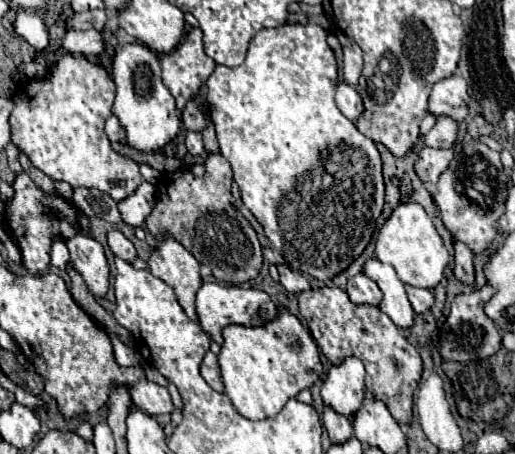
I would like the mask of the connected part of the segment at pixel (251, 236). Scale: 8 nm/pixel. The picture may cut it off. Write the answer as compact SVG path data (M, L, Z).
M209 155L205 161L205 175L203 177L195 177L191 171L187 169L177 169L173 173L167 173L159 179L159 183L155 185L155 197L157 203L151 211L151 215L145 219L149 231L153 237L161 237L165 233L173 235L193 257L197 257L197 261L201 265L209 265L213 271L213 277L217 281L225 281L225 283L245 283L251 281L259 275L261 263L263 263L263 253L261 253L261 243L257 239L255 229L251 227L251 223L235 209L233 205L233 195L231 195L231 185L233 185L233 173L231 173L231 165L223 155Z

